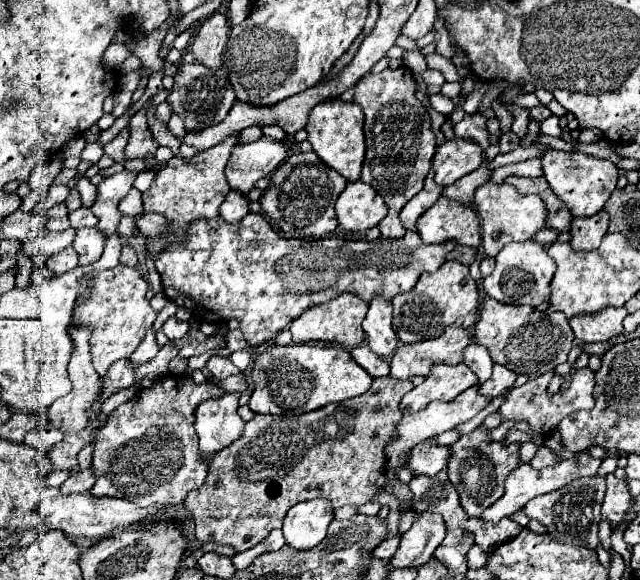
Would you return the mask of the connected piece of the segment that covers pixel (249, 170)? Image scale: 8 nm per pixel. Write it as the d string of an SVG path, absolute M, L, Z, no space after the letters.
M267 137L233 147L225 167L229 187L239 193L249 193L255 183L263 177L269 177L285 157L285 145Z

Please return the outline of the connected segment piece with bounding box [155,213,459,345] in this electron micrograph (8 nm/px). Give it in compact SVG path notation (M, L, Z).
M249 213L237 225L231 225L221 217L193 221L187 229L187 235L189 237L185 243L167 247L155 259L165 297L179 307L189 309L195 317L211 323L225 323L231 317L237 317L241 331L251 345L261 345L269 339L275 339L275 333L283 331L303 311L313 305L327 303L343 291L355 293L367 303L373 299L373 295L379 293L387 299L393 299L399 293L407 293L415 287L421 273L435 273L447 261L447 255L459 245L457 241L443 241L443 245L423 245L415 231L405 231L405 235L395 241L383 241L383 237L375 241L345 241L337 237L325 237L317 241L283 239L277 231L273 231L269 221L257 213Z

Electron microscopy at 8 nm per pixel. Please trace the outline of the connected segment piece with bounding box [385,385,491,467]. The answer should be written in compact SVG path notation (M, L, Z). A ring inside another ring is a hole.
M473 385L471 389L467 389L467 393L461 393L459 397L455 397L455 401L447 401L447 403L435 401L435 403L431 403L427 409L423 409L423 411L419 411L419 413L405 415L405 417L401 419L399 427L397 427L399 437L397 437L393 443L389 443L387 449L385 449L389 467L403 467L403 465L405 465L405 459L407 459L407 451L409 451L411 447L415 447L417 443L421 443L421 441L425 441L425 439L429 439L429 437L435 437L435 435L439 435L439 433L443 433L443 431L449 431L449 429L453 429L453 427L459 425L459 423L469 421L469 419L475 417L479 411L483 411L489 403L491 403L491 397L483 397L483 395L479 393L479 385Z

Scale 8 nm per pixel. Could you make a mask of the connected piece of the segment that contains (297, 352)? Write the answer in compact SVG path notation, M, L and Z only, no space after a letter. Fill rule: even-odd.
M275 345L271 351L257 355L251 367L253 395L249 407L255 413L303 415L307 411L363 395L373 377L351 361L349 351L323 345Z

